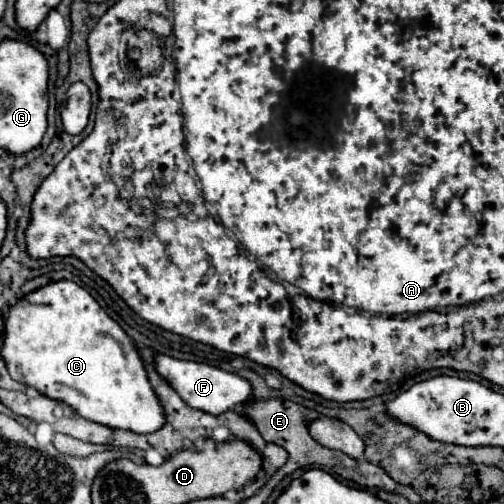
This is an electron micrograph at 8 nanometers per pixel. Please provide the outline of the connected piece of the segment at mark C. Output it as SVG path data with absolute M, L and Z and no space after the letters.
M60 280L34 290L8 310L4 318L2 358L16 382L32 386L44 396L72 406L82 418L90 422L108 428L130 430L136 434L152 434L166 424L164 408L148 380L134 340L100 308L100 304L84 288L70 280Z

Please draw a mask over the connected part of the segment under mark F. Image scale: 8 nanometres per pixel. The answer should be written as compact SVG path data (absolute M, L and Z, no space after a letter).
M156 354L156 368L158 368L160 376L164 376L172 384L172 388L182 396L182 400L188 406L210 412L210 414L228 412L234 406L248 402L248 398L252 396L252 384L246 378L220 370L216 366L190 362L190 360L176 360L176 358L170 358L164 354Z

